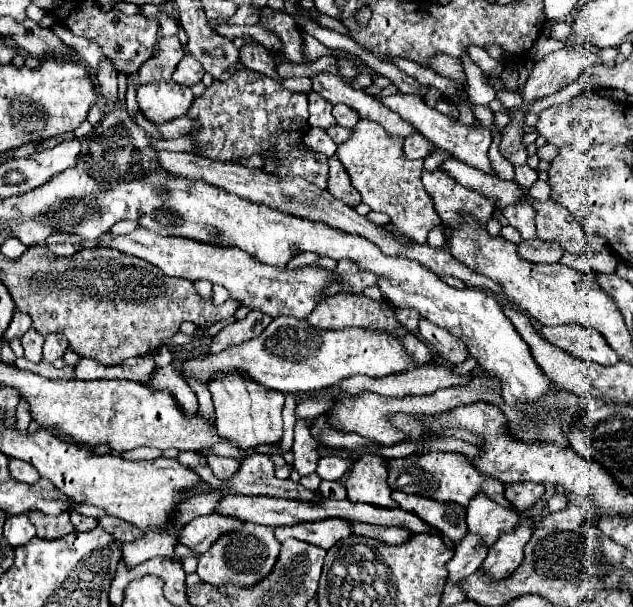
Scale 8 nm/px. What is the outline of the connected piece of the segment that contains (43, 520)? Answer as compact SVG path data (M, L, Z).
M29 511L27 517L31 519L31 523L37 529L37 537L53 541L53 539L61 539L63 535L69 535L71 531L75 531L75 527L69 521L69 513L61 513L57 517L45 515L41 511Z

